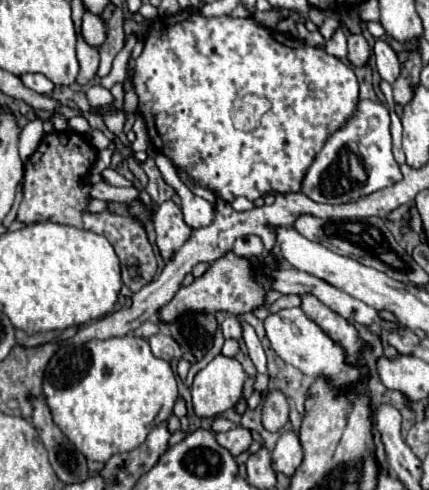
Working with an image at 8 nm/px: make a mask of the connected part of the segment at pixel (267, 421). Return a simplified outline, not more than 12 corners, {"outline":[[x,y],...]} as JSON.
{"outline":[[272,391],[262,403],[262,425],[282,431],[288,423],[284,393]]}

